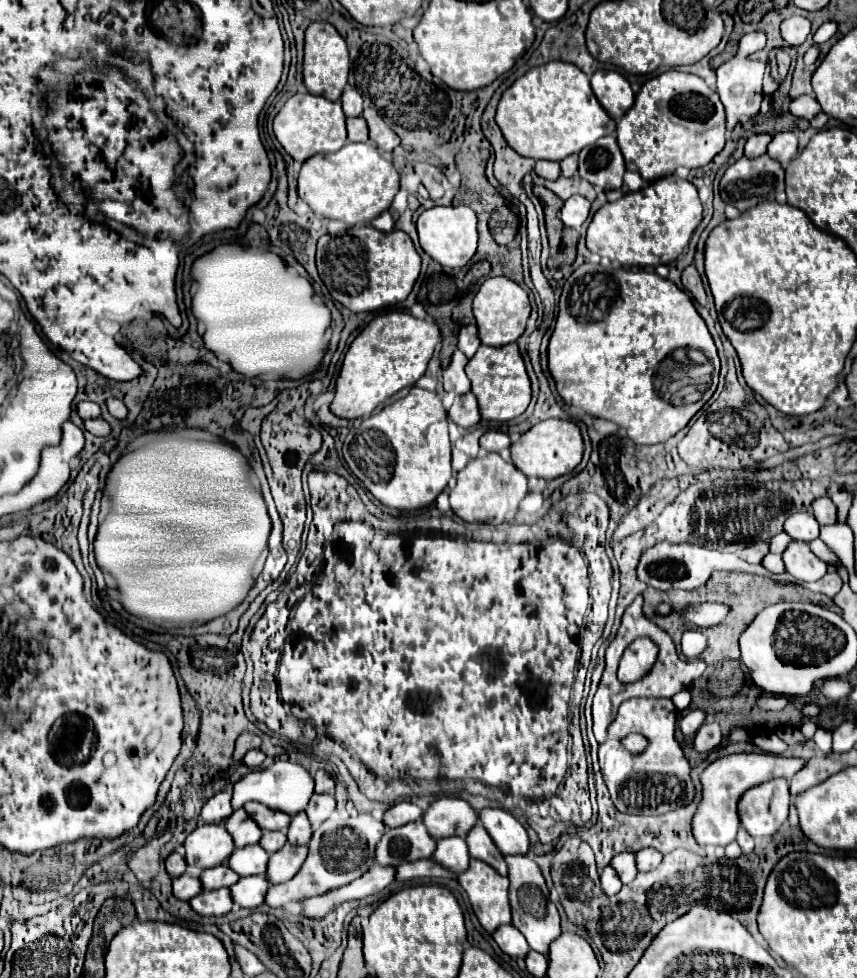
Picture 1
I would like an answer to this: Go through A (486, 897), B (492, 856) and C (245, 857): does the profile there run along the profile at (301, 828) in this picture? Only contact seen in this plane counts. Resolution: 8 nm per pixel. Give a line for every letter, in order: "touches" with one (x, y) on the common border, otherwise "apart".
A: apart
B: apart
C: apart

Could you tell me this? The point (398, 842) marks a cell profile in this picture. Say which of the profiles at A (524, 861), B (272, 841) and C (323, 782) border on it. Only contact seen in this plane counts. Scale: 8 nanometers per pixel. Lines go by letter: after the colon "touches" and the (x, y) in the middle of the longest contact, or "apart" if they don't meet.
A: apart
B: apart
C: apart

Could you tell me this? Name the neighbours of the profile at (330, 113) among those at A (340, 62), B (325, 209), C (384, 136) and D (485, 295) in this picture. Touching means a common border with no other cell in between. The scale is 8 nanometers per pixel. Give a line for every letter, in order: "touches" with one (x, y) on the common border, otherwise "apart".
A: touches (320, 95)
B: touches (325, 153)
C: apart
D: apart

